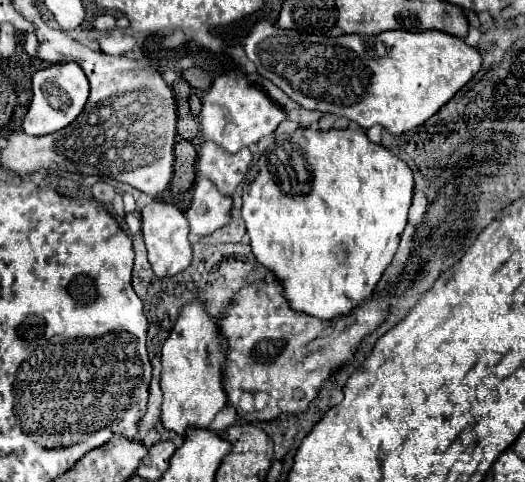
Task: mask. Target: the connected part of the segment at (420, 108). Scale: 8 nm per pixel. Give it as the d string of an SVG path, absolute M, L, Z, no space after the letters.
M260 21L244 39L248 59L256 65L258 73L278 85L290 99L304 109L342 115L356 121L362 129L382 125L392 135L410 131L428 121L442 105L446 105L482 67L482 55L464 39L446 35L442 31L384 31L380 35L306 35L294 29L280 29L268 21Z

